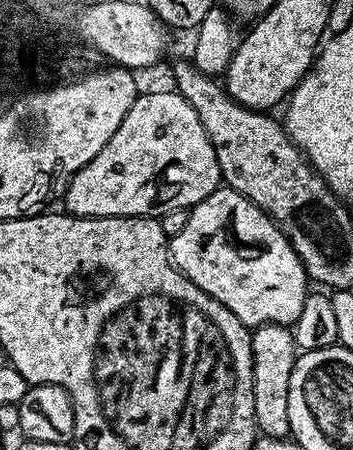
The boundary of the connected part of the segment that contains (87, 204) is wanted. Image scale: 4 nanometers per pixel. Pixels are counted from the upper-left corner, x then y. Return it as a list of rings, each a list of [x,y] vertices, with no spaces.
[[[177,90],[150,91],[139,94],[132,109],[120,121],[120,129],[112,133],[108,145],[81,167],[75,175],[69,176],[66,187],[66,207],[69,214],[79,219],[107,219],[108,217],[161,217],[169,211],[185,211],[195,207],[204,197],[211,195],[222,183],[220,161],[216,161],[216,149],[196,117],[196,109],[179,95]]]

